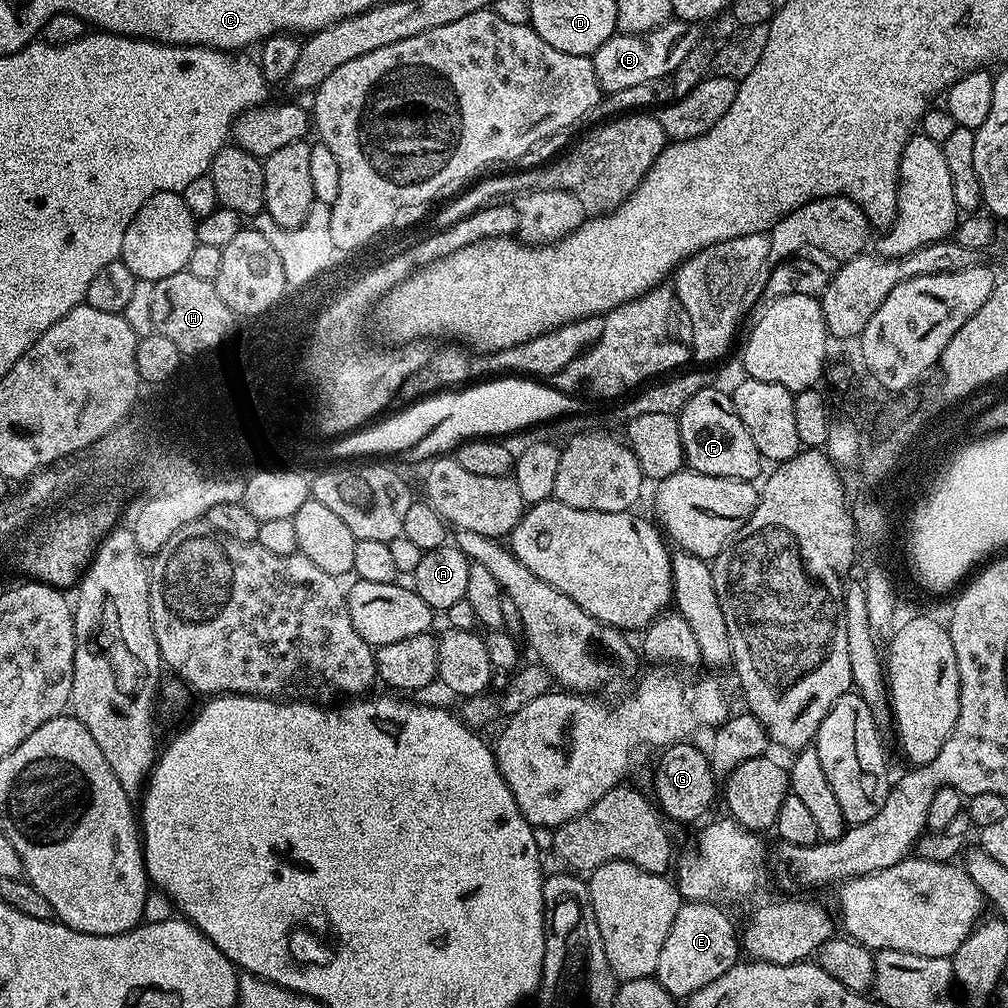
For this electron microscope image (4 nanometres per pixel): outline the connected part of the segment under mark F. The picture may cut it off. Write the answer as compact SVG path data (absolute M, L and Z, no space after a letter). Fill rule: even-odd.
M709 386L698 390L690 402L678 413L680 429L682 430L682 450L687 467L698 474L710 474L714 478L738 478L739 480L759 481L762 457L758 446L754 446L754 438L746 431L742 418L738 418L738 410L734 410L734 402L727 391Z

